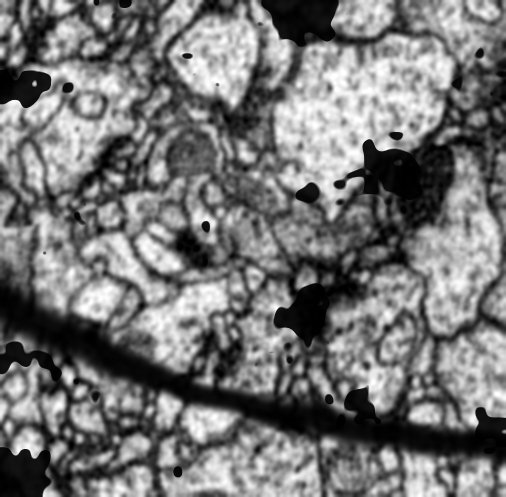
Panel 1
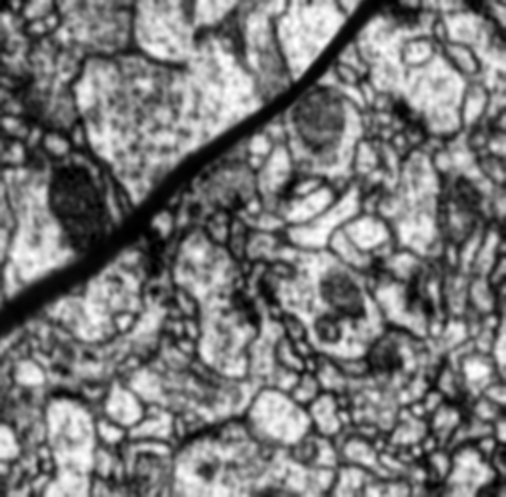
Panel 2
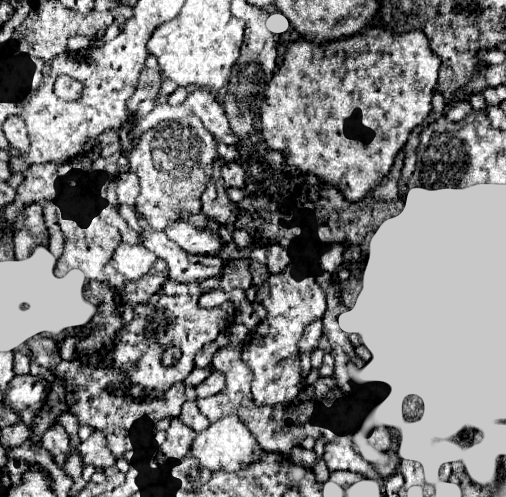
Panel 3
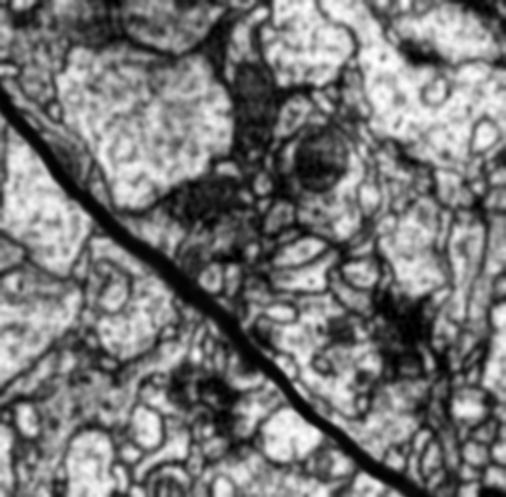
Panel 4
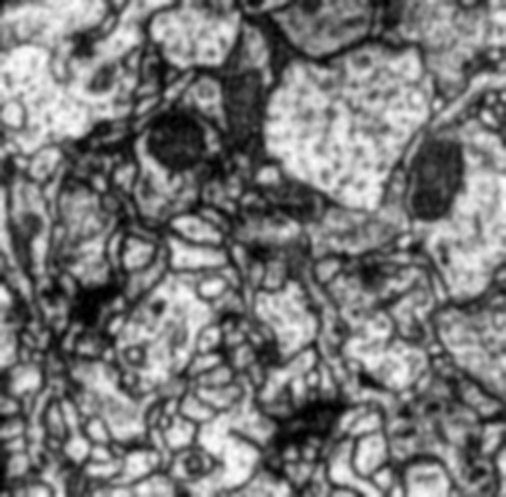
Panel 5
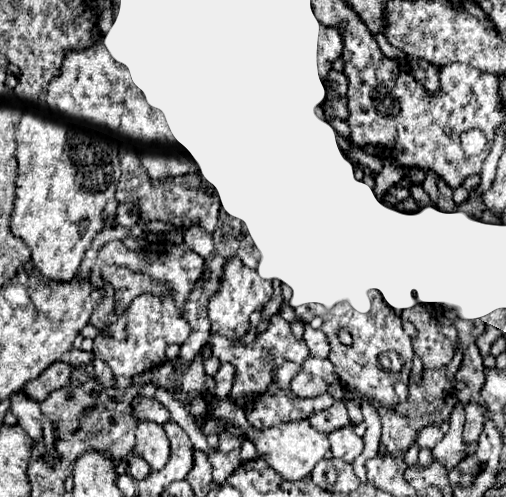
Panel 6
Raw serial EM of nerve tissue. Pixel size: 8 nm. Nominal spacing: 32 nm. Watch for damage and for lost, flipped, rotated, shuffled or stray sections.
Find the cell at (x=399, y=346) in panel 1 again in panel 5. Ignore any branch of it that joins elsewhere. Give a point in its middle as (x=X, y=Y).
(x=400, y=309)

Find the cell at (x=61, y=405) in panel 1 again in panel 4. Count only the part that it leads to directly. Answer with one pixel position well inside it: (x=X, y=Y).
(x=432, y=459)

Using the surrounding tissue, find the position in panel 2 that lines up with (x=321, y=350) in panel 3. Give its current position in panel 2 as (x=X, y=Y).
(x=178, y=324)

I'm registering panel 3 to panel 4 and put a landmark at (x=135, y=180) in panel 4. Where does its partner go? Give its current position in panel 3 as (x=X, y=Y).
(x=360, y=170)

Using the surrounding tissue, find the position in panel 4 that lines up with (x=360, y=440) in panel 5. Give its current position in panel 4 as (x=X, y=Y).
(x=157, y=415)

